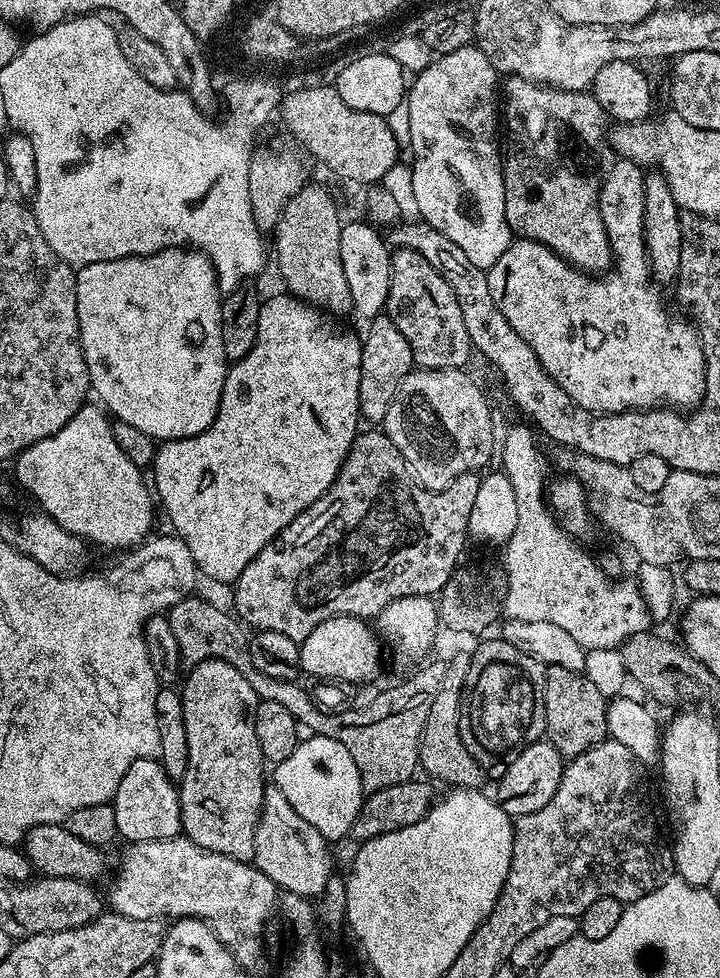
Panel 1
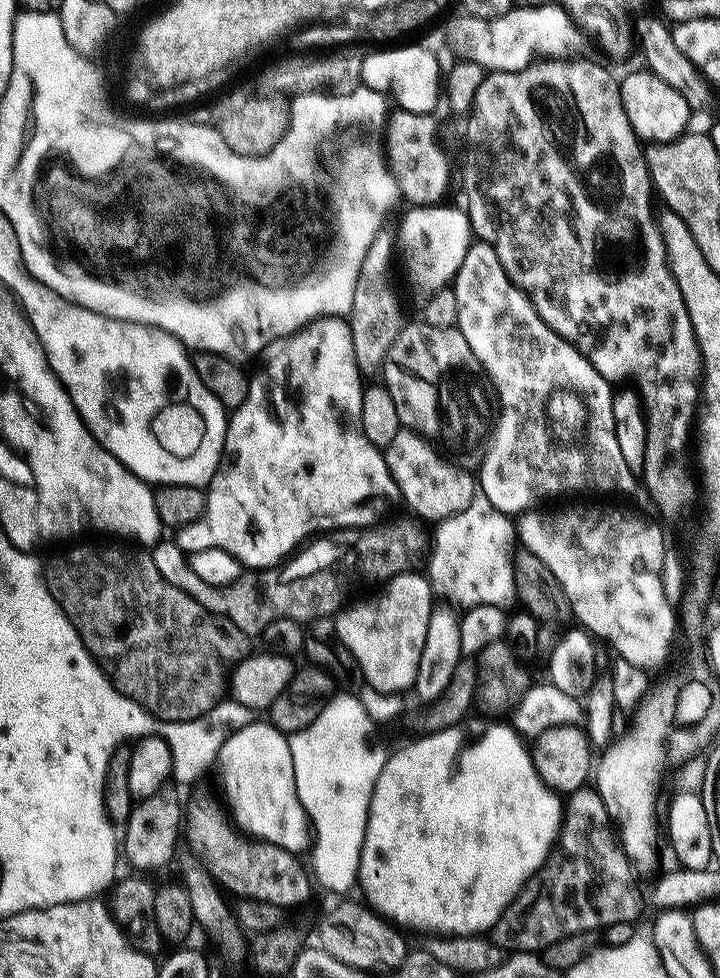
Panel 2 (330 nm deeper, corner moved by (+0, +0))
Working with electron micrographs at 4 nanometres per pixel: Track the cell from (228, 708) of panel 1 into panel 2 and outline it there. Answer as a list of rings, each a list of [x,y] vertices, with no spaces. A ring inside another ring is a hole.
[[[196,800],[189,808],[187,805],[186,840],[192,843],[197,858],[201,860],[199,863],[213,880],[221,887],[228,886],[239,897],[270,902],[281,910],[302,903],[311,894],[314,884],[309,869],[300,865],[301,857],[269,840],[253,838],[243,831],[236,832],[237,825],[233,824],[220,813],[218,805],[208,800]]]

